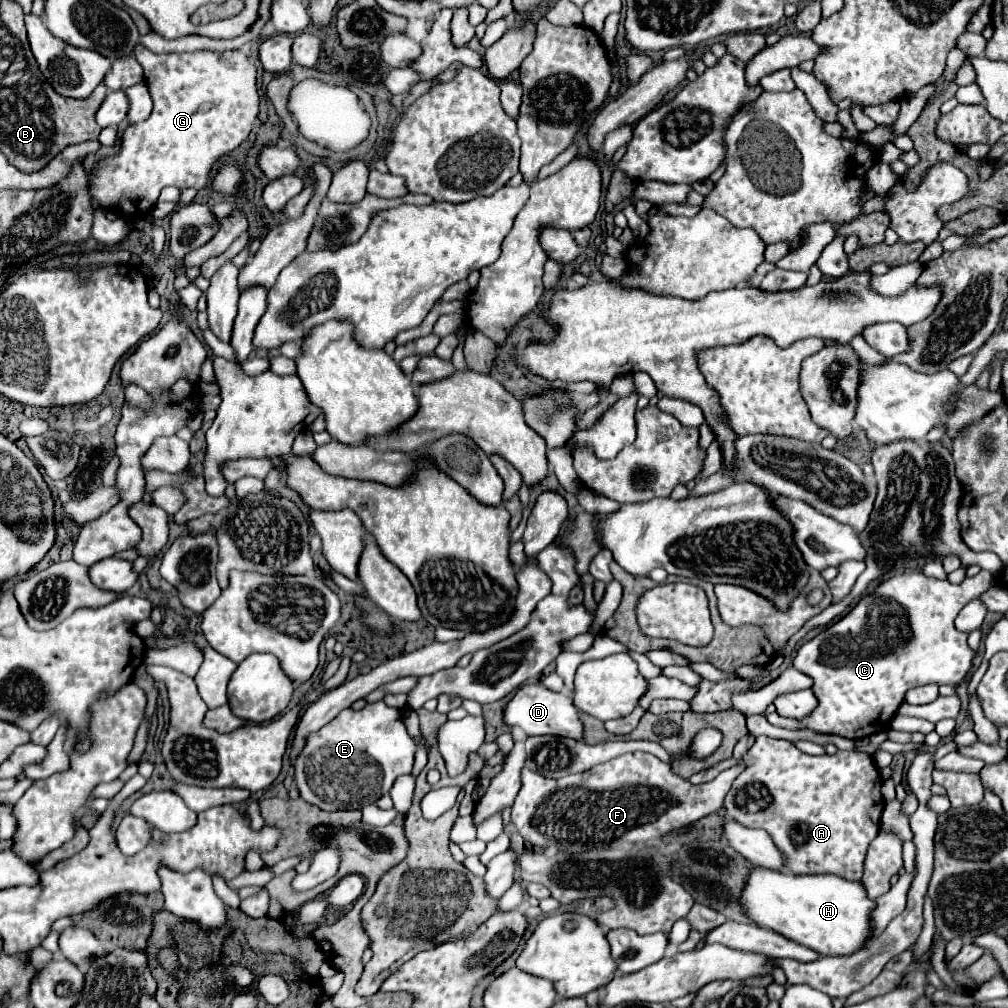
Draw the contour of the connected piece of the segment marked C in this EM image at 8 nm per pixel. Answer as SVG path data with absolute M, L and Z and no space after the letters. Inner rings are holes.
M987 570L958 585L927 578L921 572L893 574L873 594L863 596L845 618L797 650L793 666L815 682L811 688L819 700L815 712L803 720L787 720L773 712L767 716L769 722L787 730L809 728L817 734L861 740L889 728L907 690L925 684L961 686L973 666L975 650L967 644L967 634L953 626L953 620L967 602L993 584L993 575ZM937 620L941 620L939 632Z

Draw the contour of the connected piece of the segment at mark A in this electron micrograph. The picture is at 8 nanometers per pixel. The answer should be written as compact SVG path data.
M759 736L743 756L743 762L745 770L735 778L725 798L725 816L747 828L765 830L783 852L785 868L791 874L827 872L845 880L861 880L865 852L879 832L883 814L883 806L877 802L881 774L873 756L859 750L839 750L835 756L809 756L797 750L789 740Z

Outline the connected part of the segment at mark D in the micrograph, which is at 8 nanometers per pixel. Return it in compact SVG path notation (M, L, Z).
M523 684L503 708L503 722L511 728L517 726L525 730L529 736L551 734L551 736L567 736L575 740L583 736L583 724L579 722L579 716L571 698L559 692L551 692L543 684Z

